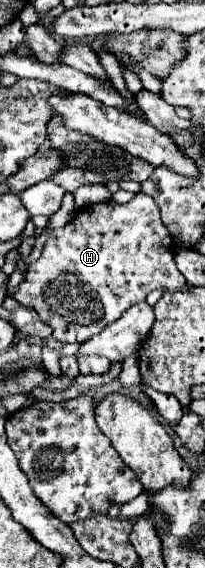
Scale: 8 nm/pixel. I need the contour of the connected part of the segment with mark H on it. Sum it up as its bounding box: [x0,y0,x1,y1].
[16,192,184,342]

